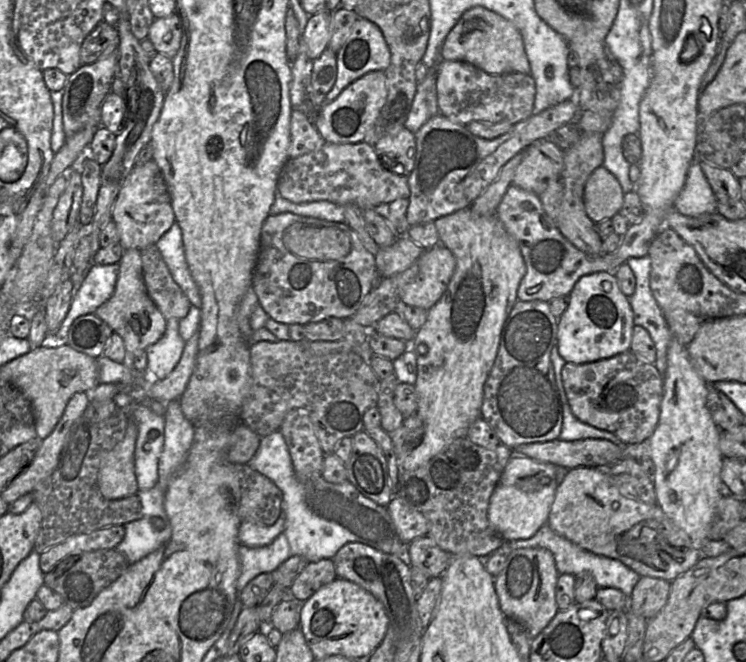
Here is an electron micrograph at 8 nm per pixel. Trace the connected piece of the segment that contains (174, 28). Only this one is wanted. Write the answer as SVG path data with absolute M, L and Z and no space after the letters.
M176 13L154 19L147 36L158 53L171 59L180 47L181 37L182 21Z

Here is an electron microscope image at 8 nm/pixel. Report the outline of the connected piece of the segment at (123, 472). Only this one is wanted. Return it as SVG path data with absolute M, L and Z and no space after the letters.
M131 417L124 439L101 461L98 486L102 496L108 500L137 495L139 491L134 458L137 436L137 423Z

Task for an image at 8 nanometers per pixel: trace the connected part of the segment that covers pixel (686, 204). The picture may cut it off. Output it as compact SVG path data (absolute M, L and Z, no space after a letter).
M699 161L691 163L684 186L674 201L674 208L680 214L690 217L717 212L717 199Z

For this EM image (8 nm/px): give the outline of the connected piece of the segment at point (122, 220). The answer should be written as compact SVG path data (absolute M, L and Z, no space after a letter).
M153 159L134 166L114 202L111 220L116 224L119 244L127 249L139 249L156 244L175 222L171 197L162 172Z

